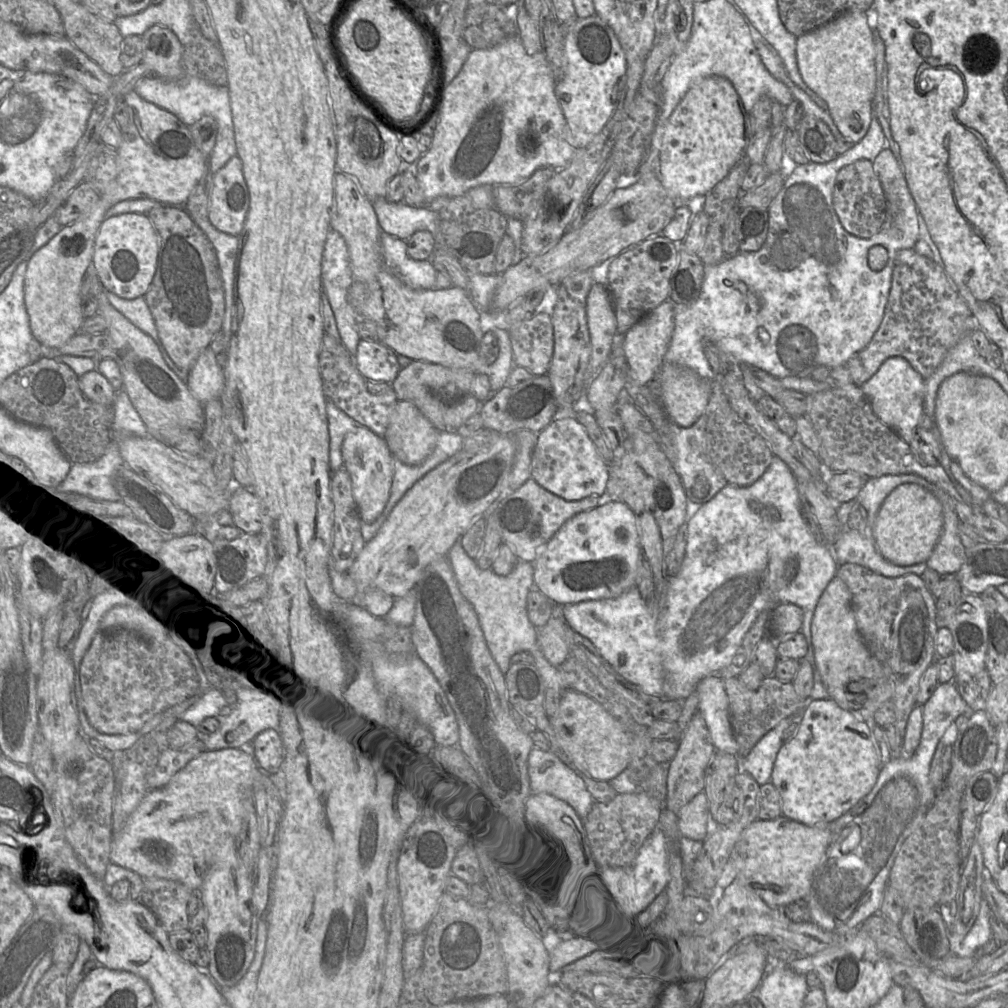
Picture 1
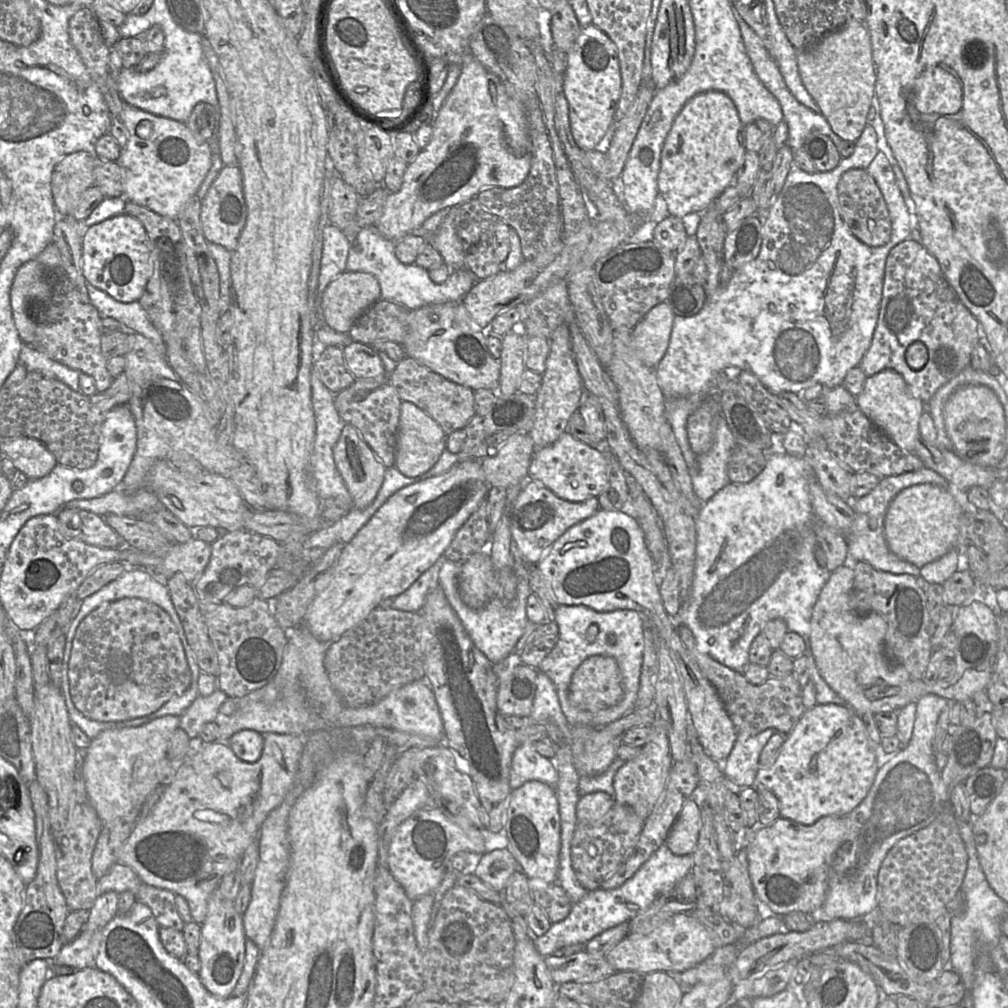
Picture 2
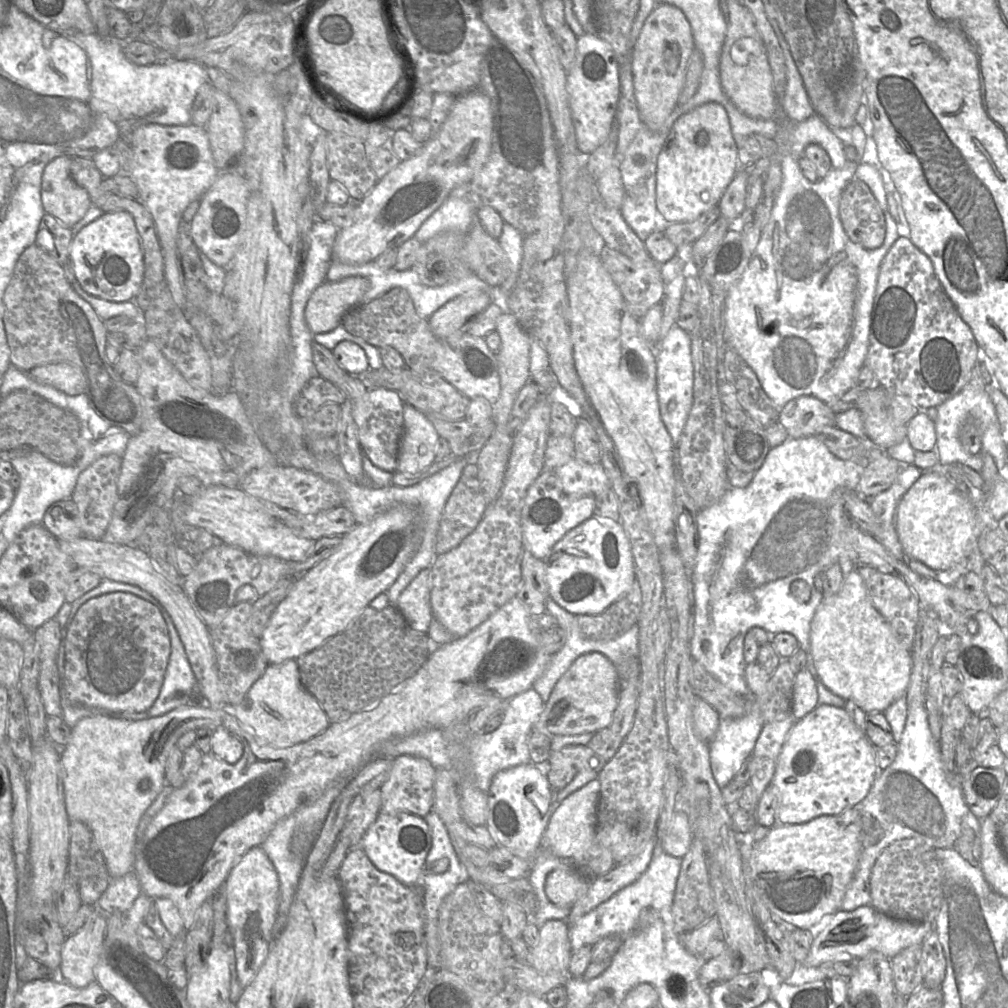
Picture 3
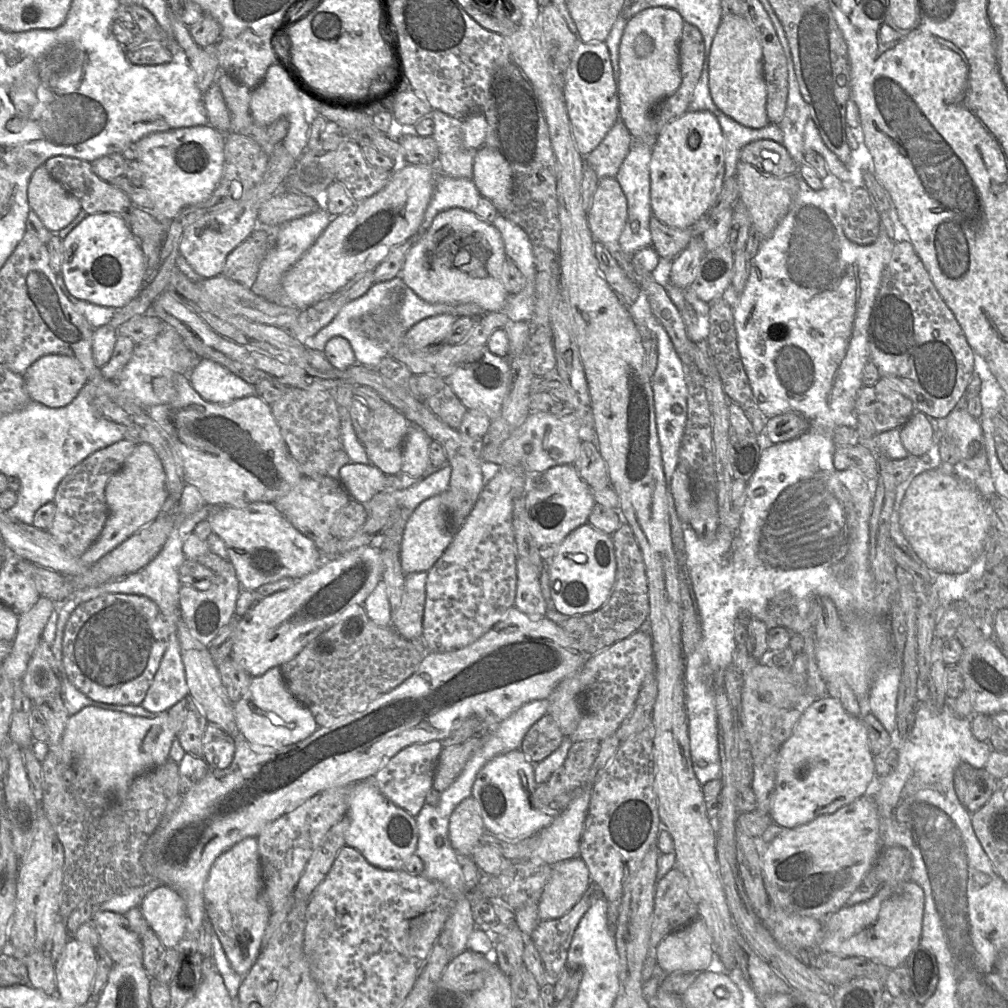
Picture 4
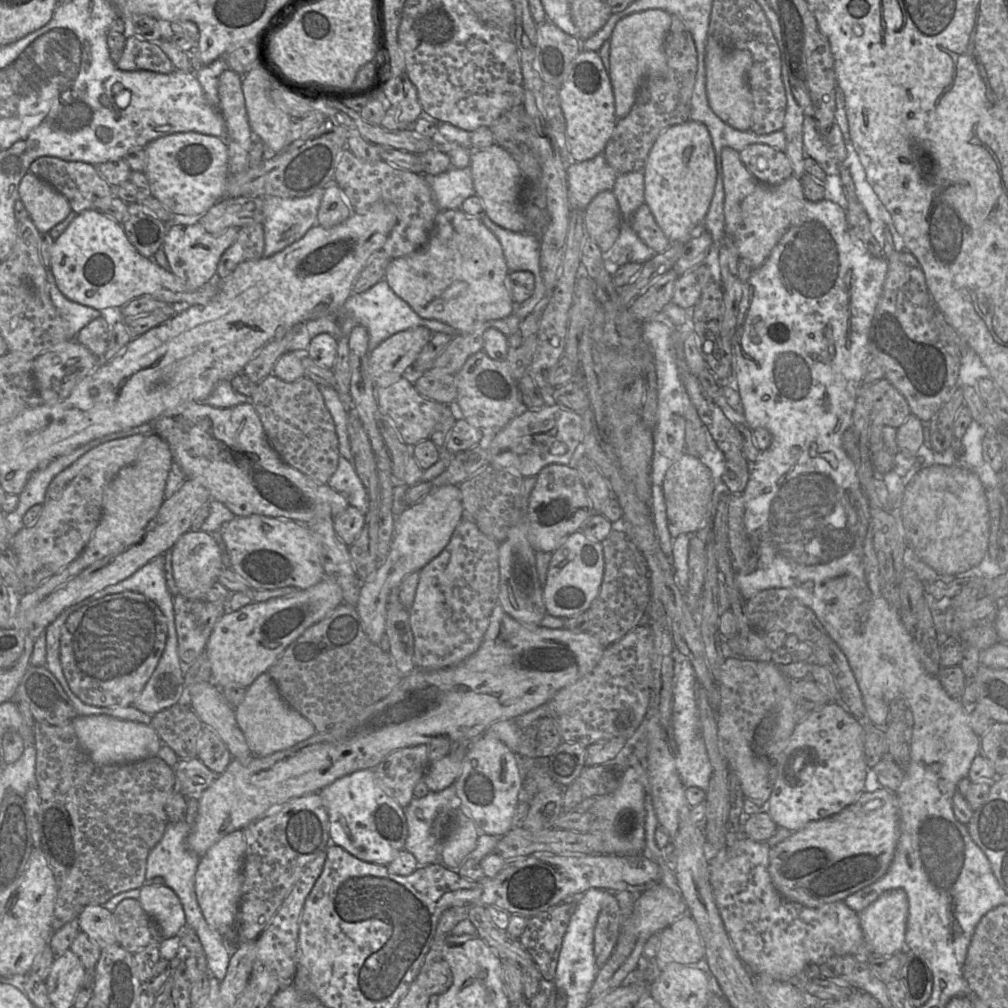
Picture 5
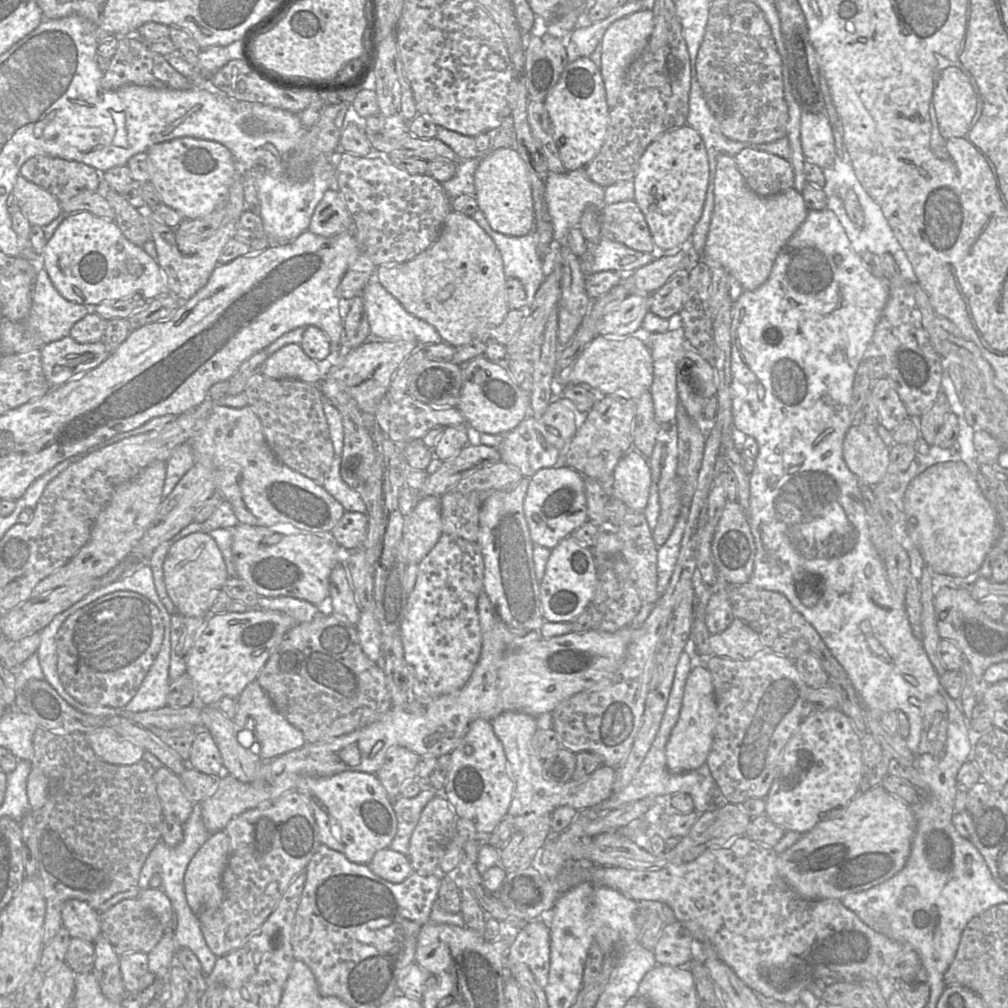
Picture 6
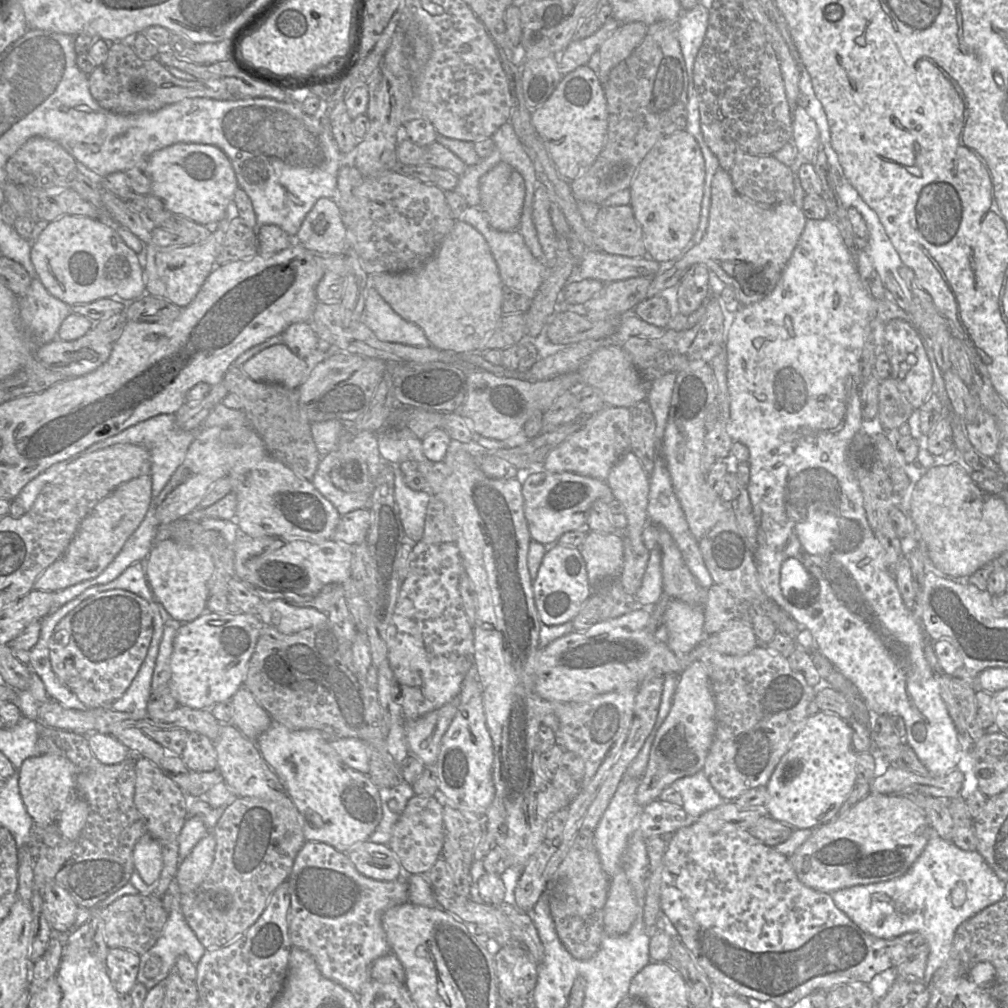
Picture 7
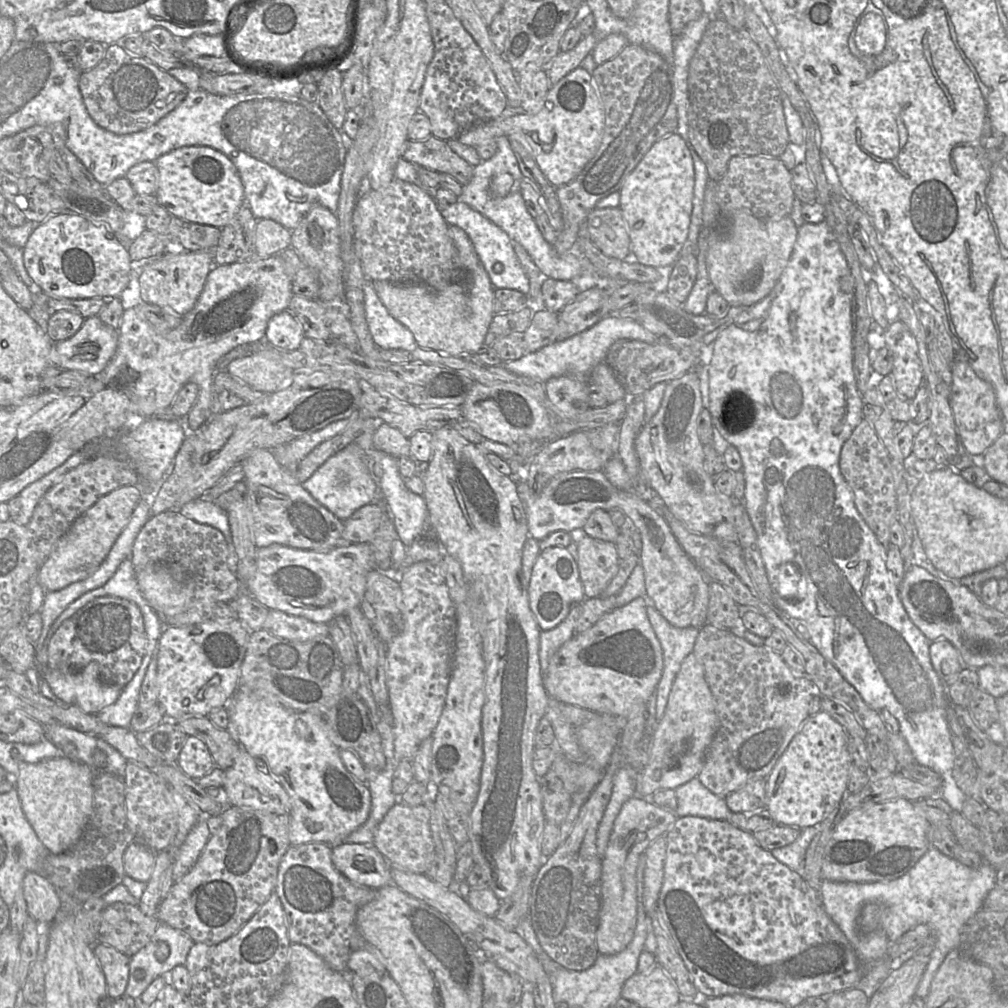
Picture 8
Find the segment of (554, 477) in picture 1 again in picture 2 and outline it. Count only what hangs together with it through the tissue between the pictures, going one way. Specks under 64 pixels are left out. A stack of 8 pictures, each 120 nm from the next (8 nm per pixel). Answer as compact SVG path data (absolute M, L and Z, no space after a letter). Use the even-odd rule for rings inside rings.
M564 432L552 444L536 449L530 460L528 479L539 482L561 499L581 502L597 497L608 482L608 465L602 450Z

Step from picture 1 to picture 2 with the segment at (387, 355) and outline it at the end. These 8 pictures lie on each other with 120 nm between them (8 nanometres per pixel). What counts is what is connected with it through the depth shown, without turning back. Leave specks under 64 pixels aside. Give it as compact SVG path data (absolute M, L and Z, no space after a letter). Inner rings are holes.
M353 341L343 347L346 367L356 379L388 378L379 352L372 345Z

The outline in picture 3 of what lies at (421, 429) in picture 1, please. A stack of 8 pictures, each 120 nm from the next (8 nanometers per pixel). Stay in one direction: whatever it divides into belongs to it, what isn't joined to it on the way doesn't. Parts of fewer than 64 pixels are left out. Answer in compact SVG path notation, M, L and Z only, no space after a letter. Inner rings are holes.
M403 405L404 431L399 448L397 472L417 474L435 459L440 438L427 416L413 405Z

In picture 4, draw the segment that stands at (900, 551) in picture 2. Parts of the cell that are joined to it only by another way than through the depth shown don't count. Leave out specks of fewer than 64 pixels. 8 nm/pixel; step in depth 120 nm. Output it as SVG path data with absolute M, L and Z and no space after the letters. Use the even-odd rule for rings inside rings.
M940 467L924 471L912 480L901 502L899 513L900 527L910 547L928 568L938 573L964 573L985 549L991 527L991 508L988 501L974 484L956 474L947 474Z

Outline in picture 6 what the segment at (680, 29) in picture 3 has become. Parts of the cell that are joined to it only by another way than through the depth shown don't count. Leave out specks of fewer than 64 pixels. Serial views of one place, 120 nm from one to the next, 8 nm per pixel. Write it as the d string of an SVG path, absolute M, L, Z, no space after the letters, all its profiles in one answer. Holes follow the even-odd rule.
M644 9L616 21L605 32L601 40L600 72L605 86L607 104L610 109L619 103L627 69L647 46L653 28L653 12L651 9Z

